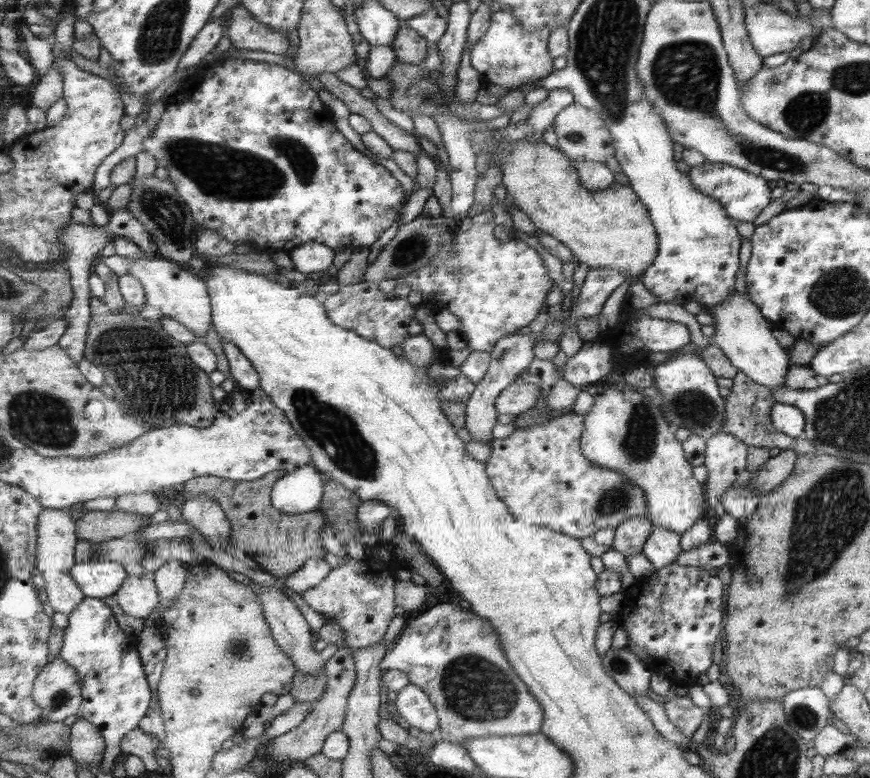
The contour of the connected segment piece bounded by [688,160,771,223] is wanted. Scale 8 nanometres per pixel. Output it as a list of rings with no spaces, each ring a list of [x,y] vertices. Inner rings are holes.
[[[707,160],[702,166],[692,167],[688,175],[702,194],[717,199],[717,202],[725,208],[726,214],[738,223],[756,220],[756,216],[770,204],[771,190],[768,188],[766,178],[742,170],[740,167],[730,166],[729,163],[715,163]]]

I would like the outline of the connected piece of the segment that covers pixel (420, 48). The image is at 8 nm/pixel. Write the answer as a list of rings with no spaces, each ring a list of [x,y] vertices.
[[[400,21],[391,47],[401,61],[411,65],[421,65],[426,58],[430,44],[422,35],[418,34],[417,30],[412,30],[407,22]]]

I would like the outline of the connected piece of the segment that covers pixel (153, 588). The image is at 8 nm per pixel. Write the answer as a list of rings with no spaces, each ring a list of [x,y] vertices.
[[[152,573],[128,575],[116,598],[126,614],[145,619],[155,612],[161,602],[156,580]]]

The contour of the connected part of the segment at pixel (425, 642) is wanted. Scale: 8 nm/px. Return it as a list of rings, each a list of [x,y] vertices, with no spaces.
[[[441,602],[406,624],[394,648],[380,661],[380,670],[398,669],[436,704],[440,716],[437,737],[450,743],[468,742],[474,738],[521,736],[540,733],[545,724],[545,708],[530,692],[506,658],[496,629],[485,618],[456,603]]]

